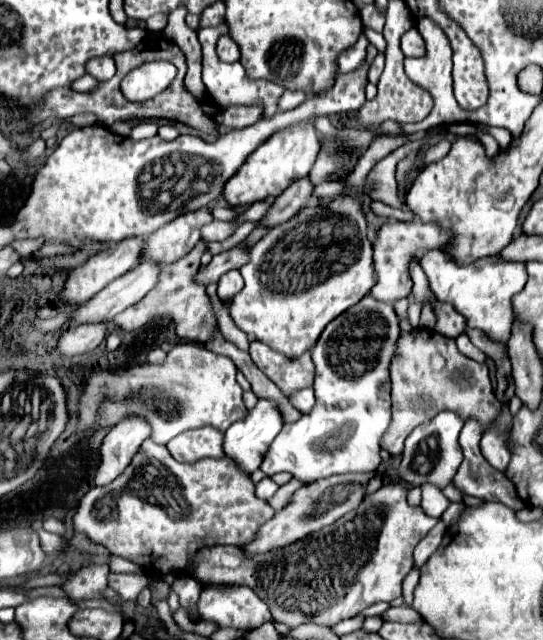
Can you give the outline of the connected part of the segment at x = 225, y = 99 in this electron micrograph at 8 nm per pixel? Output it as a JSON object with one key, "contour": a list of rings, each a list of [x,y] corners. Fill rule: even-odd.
{"contour":[[[221,24],[221,26],[215,26],[215,28],[203,28],[203,30],[198,30],[197,33],[202,48],[202,80],[207,86],[207,92],[215,98],[215,102],[223,109],[231,106],[231,104],[245,106],[245,104],[261,102],[263,108],[265,108],[263,116],[273,116],[279,110],[277,100],[285,90],[281,86],[273,84],[273,82],[267,82],[267,80],[251,80],[251,78],[247,78],[245,68],[239,62],[233,62],[233,64],[221,62],[217,58],[217,52],[215,52],[215,42],[225,32],[227,32],[227,24]]]}

